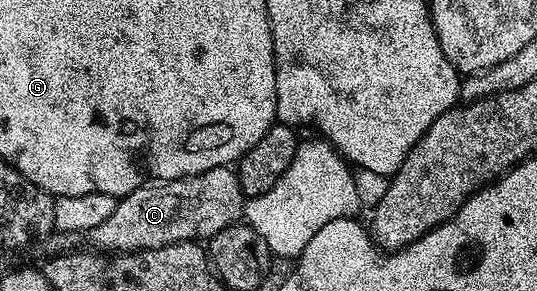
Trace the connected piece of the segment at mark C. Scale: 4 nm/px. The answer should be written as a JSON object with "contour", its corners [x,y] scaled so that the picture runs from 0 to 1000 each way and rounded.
{"contour":[[[432,574],[385,584],[339,619],[272,625],[216,691],[199,756],[162,797],[175,856],[190,869],[264,866],[330,838],[335,825],[380,828],[423,777],[443,766],[460,677]]]}

